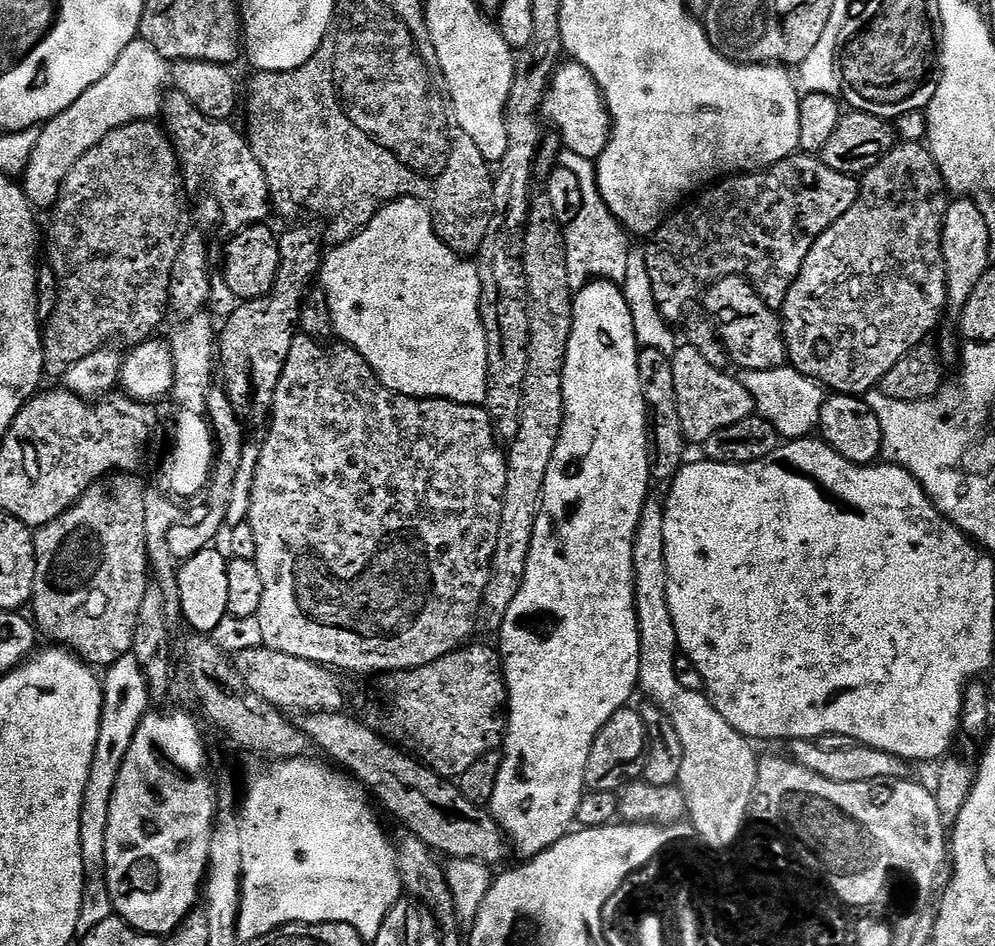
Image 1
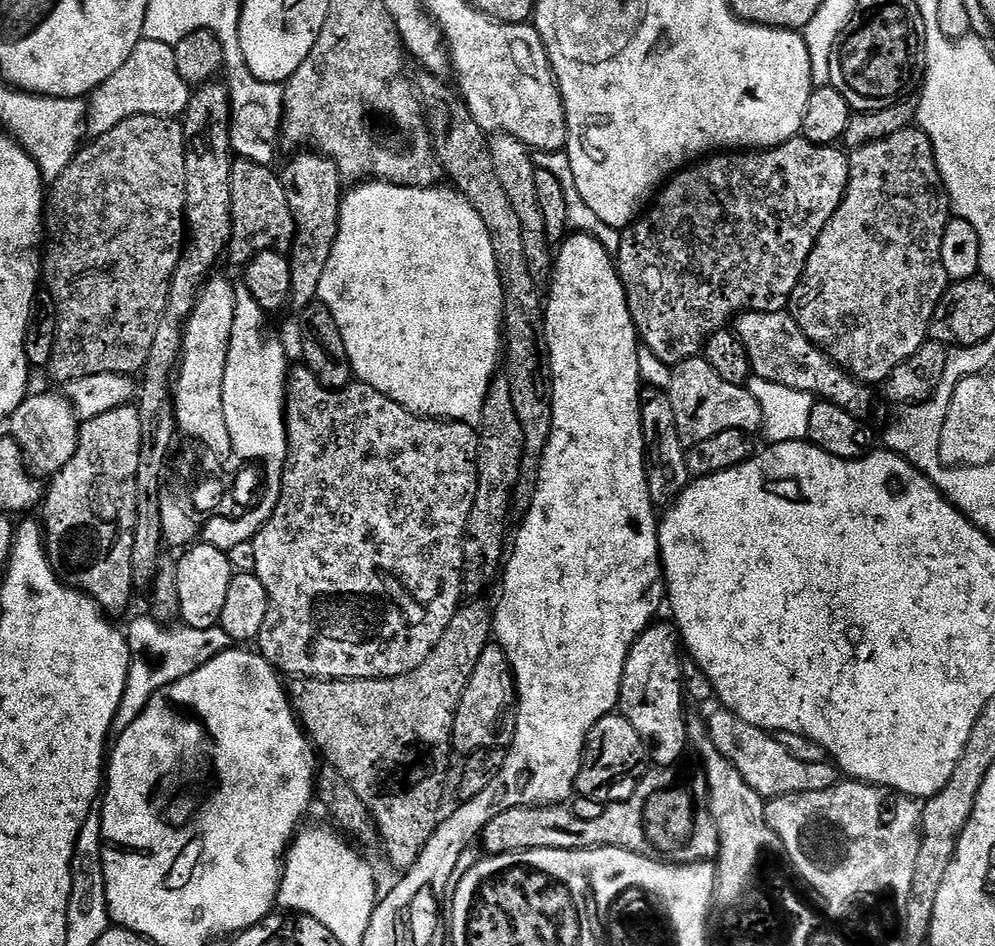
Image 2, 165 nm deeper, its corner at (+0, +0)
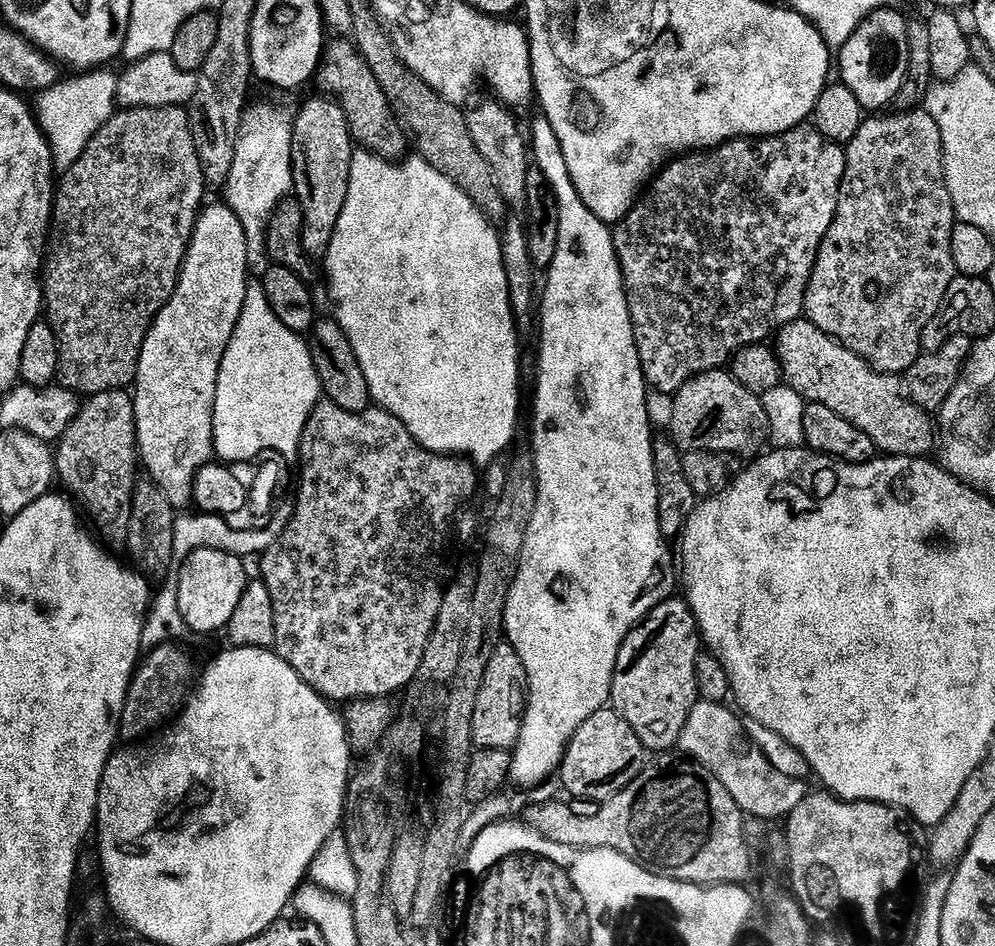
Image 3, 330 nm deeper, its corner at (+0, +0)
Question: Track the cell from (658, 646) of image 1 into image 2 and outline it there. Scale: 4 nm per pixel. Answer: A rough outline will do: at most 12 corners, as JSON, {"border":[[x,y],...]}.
{"border":[[703,719],[688,739],[704,755],[718,826],[717,894],[736,900],[756,853],[772,842],[766,801],[722,758]]}

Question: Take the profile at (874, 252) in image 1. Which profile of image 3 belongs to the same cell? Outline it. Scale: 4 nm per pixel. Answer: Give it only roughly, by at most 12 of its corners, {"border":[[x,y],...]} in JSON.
{"border":[[938,122],[846,146],[807,320],[904,374],[957,278]]}

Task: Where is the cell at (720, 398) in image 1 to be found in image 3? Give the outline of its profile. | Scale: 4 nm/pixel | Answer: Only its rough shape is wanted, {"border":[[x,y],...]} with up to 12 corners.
{"border":[[731,371],[703,372],[672,400],[681,453],[756,458],[761,397]]}

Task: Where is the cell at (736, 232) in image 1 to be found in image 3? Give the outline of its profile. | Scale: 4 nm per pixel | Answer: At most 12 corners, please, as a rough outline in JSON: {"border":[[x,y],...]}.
{"border":[[845,149],[673,159],[615,225],[674,394],[805,315]]}

